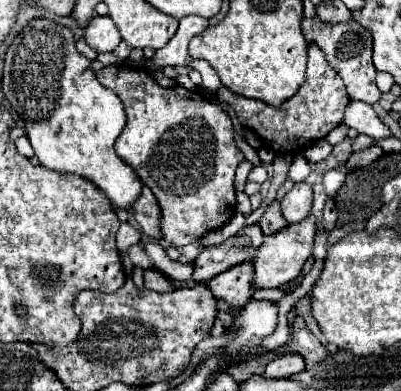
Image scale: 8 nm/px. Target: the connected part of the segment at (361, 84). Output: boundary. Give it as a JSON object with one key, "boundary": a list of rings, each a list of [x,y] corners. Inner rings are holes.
{"boundary":[[[314,17],[314,19],[302,21],[302,33],[308,43],[312,41],[314,45],[320,45],[330,67],[334,67],[336,73],[342,77],[350,99],[374,105],[382,97],[374,81],[376,69],[372,65],[372,41],[370,41],[368,29],[358,25],[354,19],[350,19],[348,23],[324,23],[320,21],[320,17]]]}

